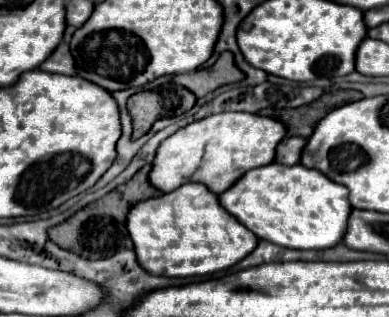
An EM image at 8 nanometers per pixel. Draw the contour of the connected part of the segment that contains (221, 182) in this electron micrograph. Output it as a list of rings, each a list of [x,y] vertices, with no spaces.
[[[220,112],[206,116],[160,144],[150,172],[150,184],[162,192],[172,192],[186,182],[202,182],[214,194],[222,194],[248,170],[274,162],[274,148],[284,136],[286,126],[268,116],[250,112]]]

